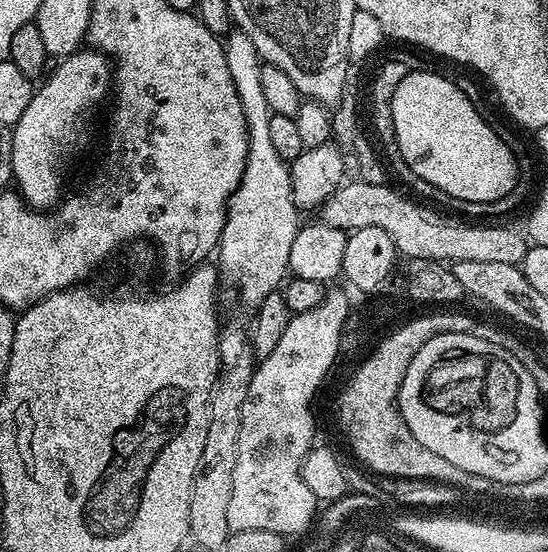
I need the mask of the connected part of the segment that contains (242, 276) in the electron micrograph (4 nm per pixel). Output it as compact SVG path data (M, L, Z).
M236 29L224 36L223 46L227 69L231 69L231 81L235 81L235 91L239 93L239 101L243 104L249 144L243 177L233 191L229 209L225 212L225 228L219 244L219 271L241 290L241 299L249 309L256 309L272 291L282 286L289 271L291 241L295 241L299 226L299 208L291 193L289 163L279 157L275 144L271 142L271 117L274 114L267 105L259 82L263 66L259 53L255 45L251 45L251 37Z

